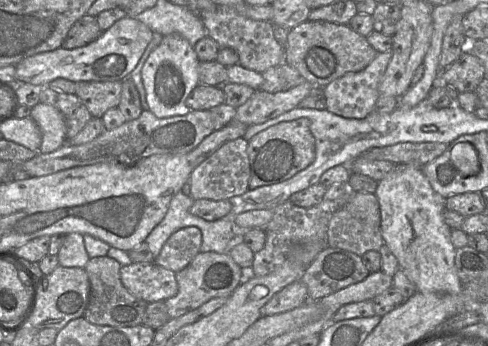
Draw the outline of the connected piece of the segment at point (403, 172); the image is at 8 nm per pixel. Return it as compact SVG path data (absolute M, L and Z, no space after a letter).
M395 165L393 172L378 182L375 192L380 206L384 243L418 292L461 293L463 284L455 266L456 248L451 241L452 229L443 219L445 198L434 191L422 167Z

